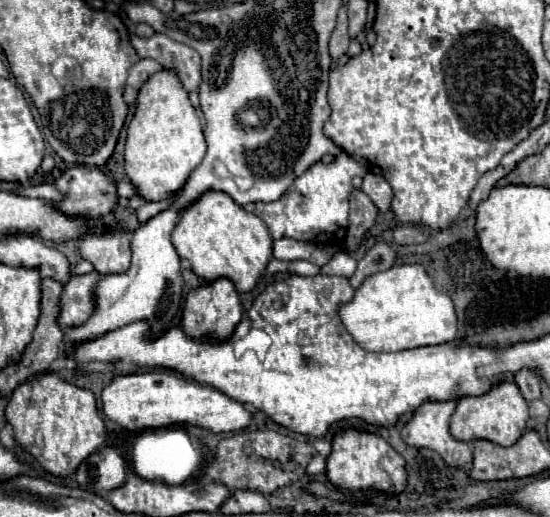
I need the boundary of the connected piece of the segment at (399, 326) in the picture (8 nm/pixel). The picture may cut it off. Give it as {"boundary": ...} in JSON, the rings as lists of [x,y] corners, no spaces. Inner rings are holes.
{"boundary":[[[394,265],[364,279],[350,303],[338,305],[338,317],[366,351],[402,351],[456,339],[458,319],[448,295],[434,289],[422,265]]]}

